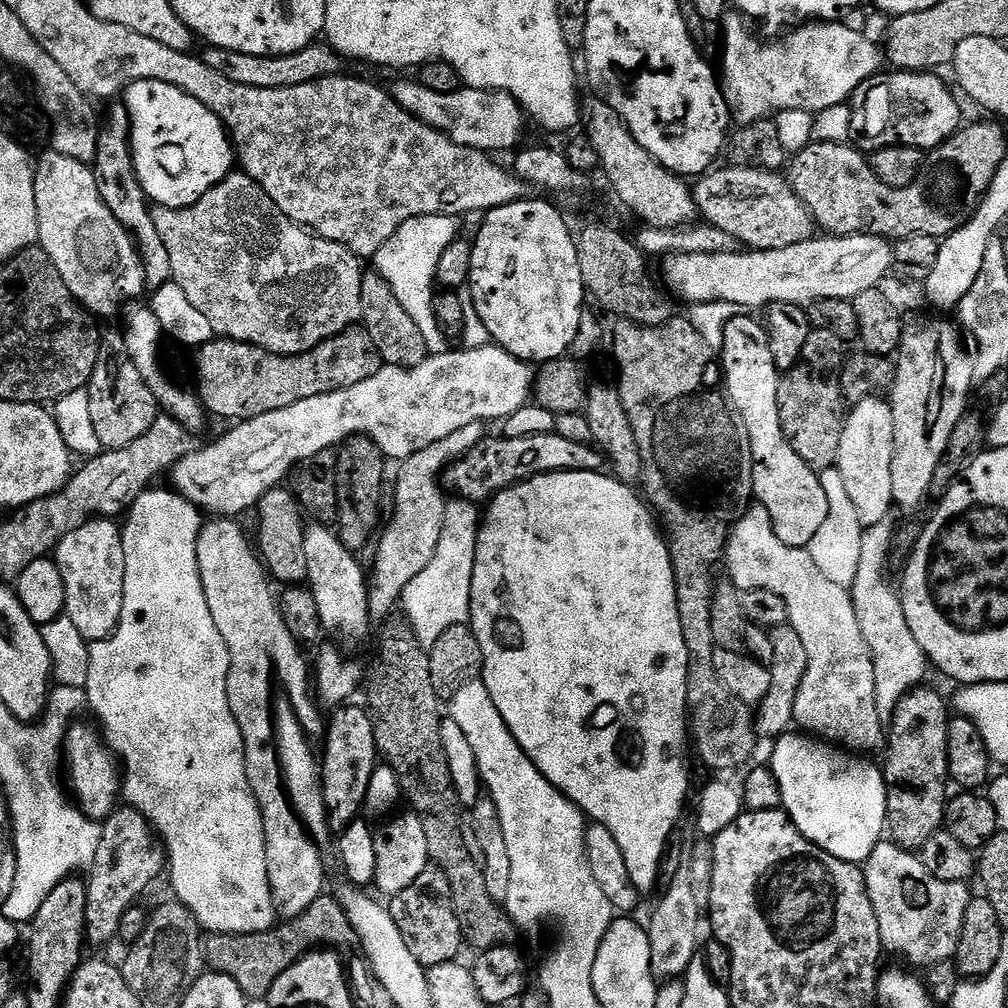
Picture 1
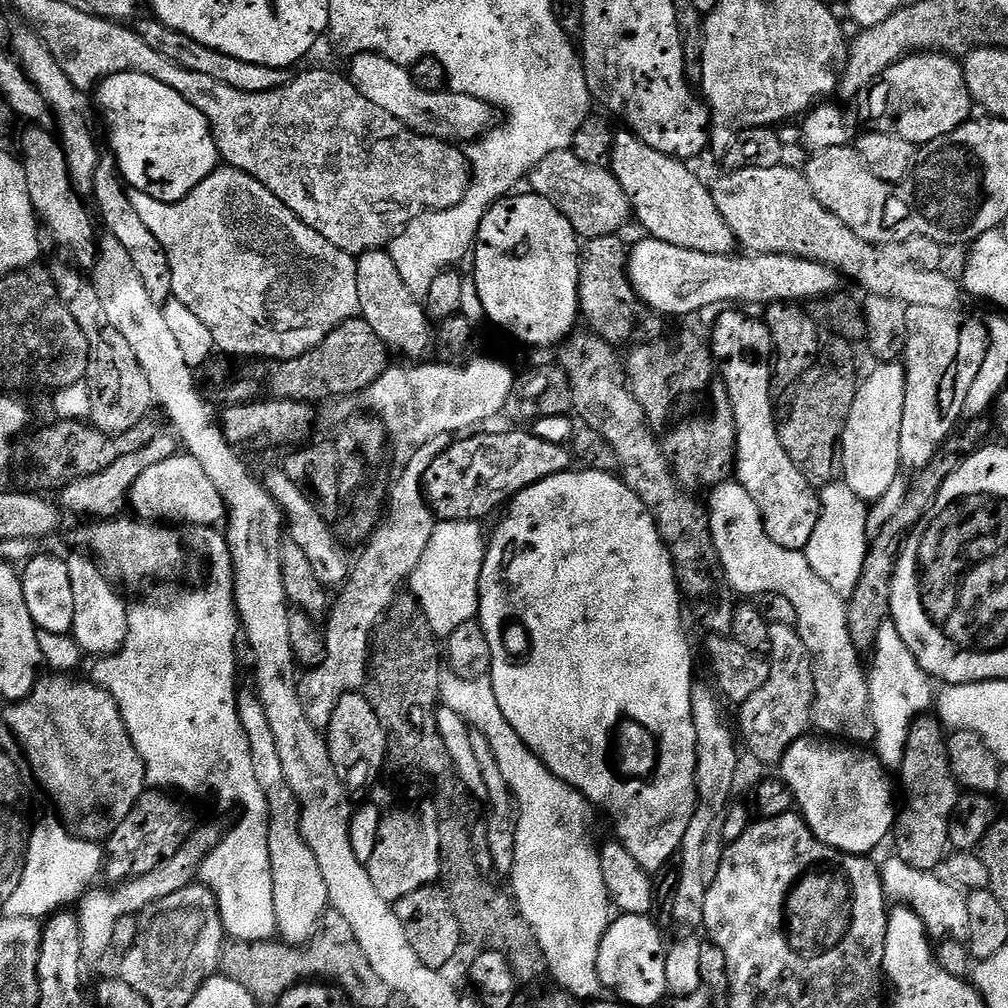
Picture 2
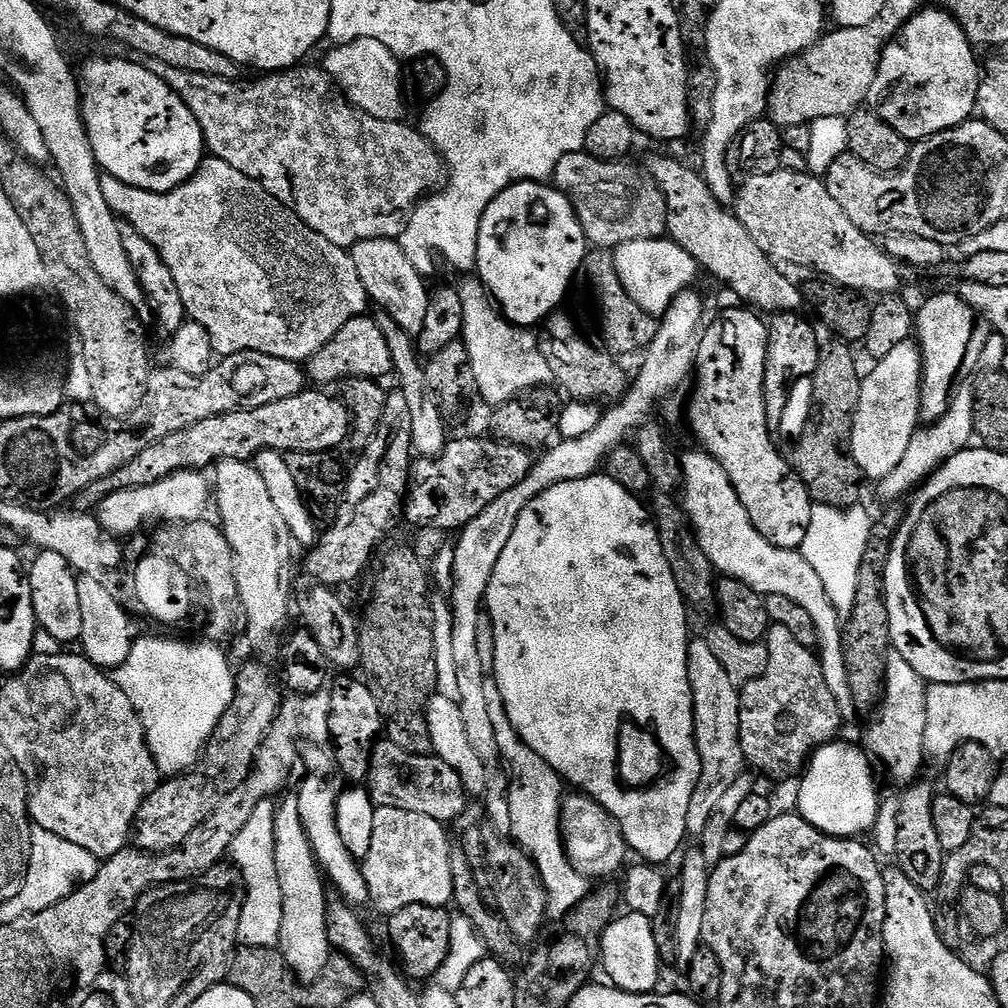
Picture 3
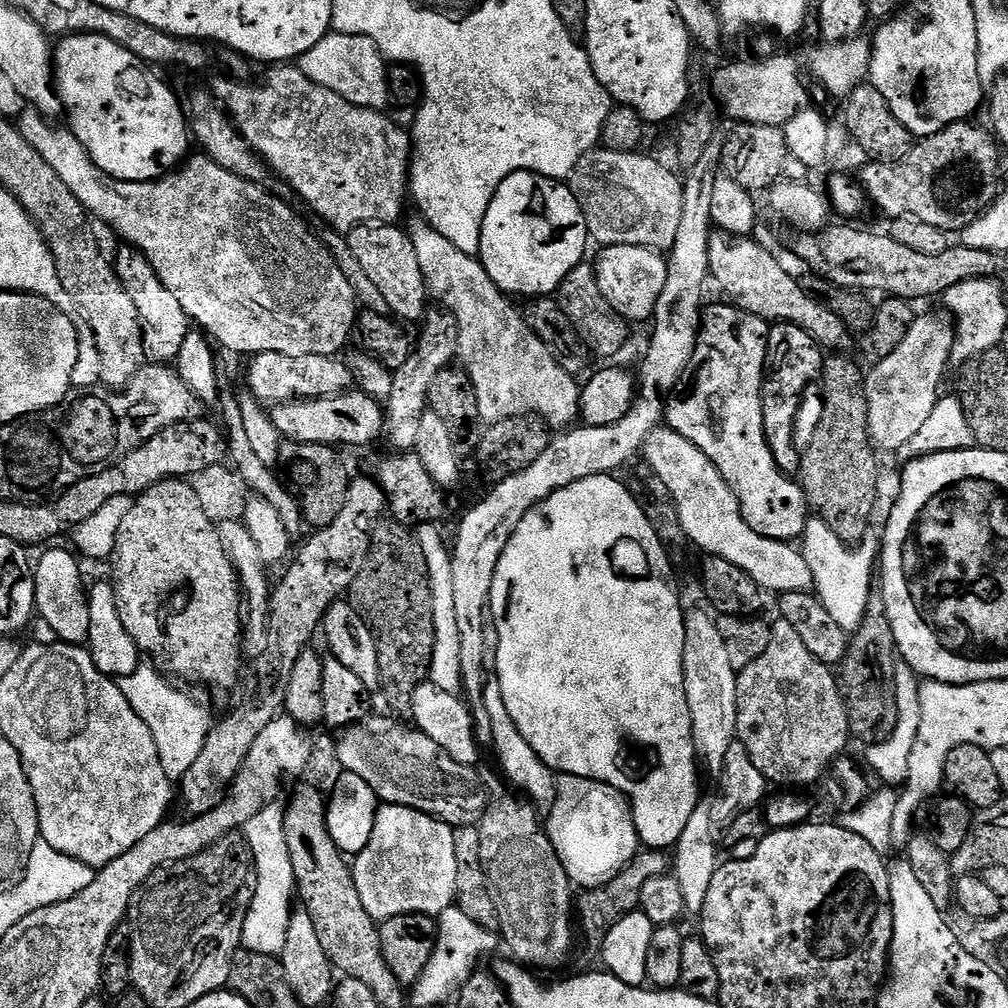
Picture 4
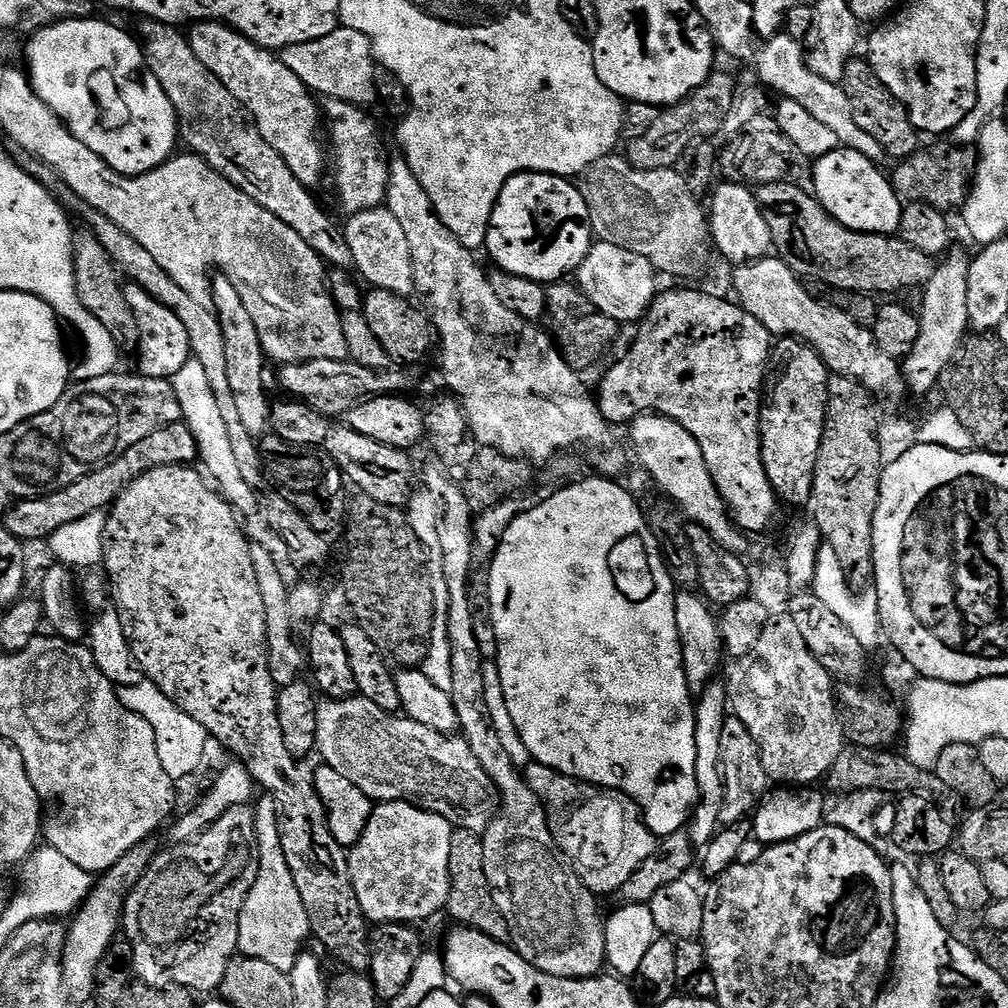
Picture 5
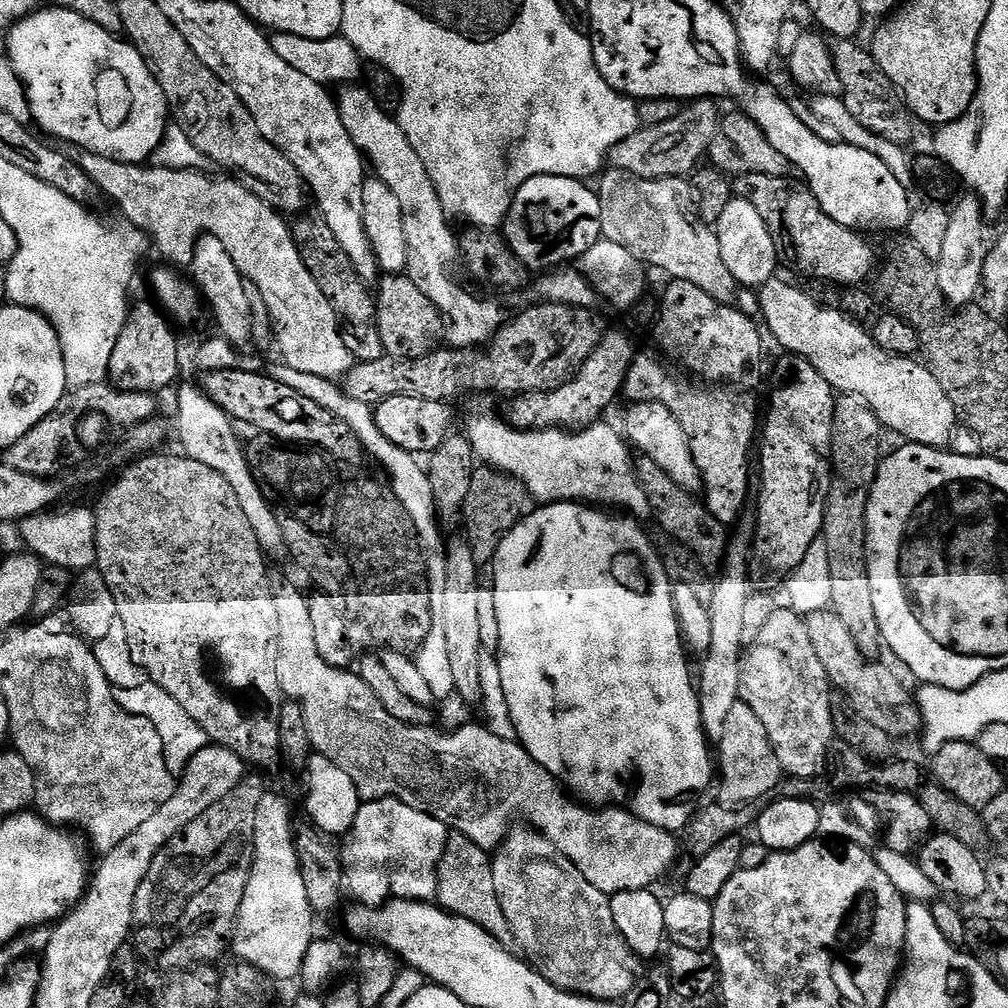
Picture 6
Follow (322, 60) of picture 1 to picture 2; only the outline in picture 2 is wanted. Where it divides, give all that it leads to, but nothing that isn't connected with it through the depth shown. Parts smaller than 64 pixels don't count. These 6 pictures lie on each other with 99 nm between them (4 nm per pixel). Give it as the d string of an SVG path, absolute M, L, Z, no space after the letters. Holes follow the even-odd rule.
M147 18L134 31L153 50L158 50L165 58L170 58L184 70L194 70L194 74L206 74L206 78L214 78L214 82L222 82L222 86L234 86L234 90L246 90L246 94L262 94L270 90L278 90L292 81L293 73L287 68L274 66L258 66L258 62L242 62L242 58L230 58L230 54L222 54L210 46L202 46L202 42L194 42L186 34L166 26L155 18Z

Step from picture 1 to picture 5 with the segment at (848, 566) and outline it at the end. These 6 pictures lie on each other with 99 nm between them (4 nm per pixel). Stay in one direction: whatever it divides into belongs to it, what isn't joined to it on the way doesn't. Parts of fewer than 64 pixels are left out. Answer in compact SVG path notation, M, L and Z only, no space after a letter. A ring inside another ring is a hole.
M823 543L819 548L818 562L815 563L812 591L837 615L838 620L850 630L850 634L858 639L864 651L873 652L874 656L876 654L883 660L884 664L880 668L882 680L885 684L883 687L889 693L894 692L900 694L900 696L905 695L915 684L918 674L914 670L914 666L910 666L910 662L906 661L906 656L897 647L893 646L892 639L881 622L876 590L868 588L868 591L864 594L864 600L860 600L848 584L850 584L849 579L845 571L842 570L840 561L835 557L834 550L828 544Z

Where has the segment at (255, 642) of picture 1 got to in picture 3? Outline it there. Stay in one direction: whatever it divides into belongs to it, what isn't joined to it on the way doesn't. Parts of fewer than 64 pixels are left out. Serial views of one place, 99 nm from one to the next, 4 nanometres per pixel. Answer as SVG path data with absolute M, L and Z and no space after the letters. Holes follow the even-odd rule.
M287 796L279 801L274 818L274 860L278 866L278 886L282 886L282 930L278 951L284 955L300 983L312 984L324 973L329 958L334 955L333 946L328 941L330 895L324 890L326 882L322 870L302 826L296 796Z

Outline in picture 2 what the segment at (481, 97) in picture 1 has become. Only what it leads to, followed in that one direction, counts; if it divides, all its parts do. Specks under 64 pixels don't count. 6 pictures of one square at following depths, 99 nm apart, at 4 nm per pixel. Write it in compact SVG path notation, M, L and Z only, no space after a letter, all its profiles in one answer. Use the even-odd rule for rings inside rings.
M358 52L351 57L350 79L362 98L382 106L386 114L394 114L410 130L423 136L433 136L436 140L447 140L464 146L481 136L493 125L494 109L485 100L470 94L458 94L451 90L431 92L414 86L411 71L403 63L379 56L377 52Z

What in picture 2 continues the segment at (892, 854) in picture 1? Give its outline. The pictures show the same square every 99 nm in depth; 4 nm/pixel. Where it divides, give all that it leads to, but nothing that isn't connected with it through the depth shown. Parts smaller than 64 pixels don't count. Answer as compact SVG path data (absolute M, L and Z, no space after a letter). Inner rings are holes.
M889 858L883 861L880 868L880 881L884 883L884 895L889 901L905 908L911 908L912 912L924 923L924 931L929 937L960 938L967 933L965 893L955 884L931 872L914 870L906 862L899 858Z

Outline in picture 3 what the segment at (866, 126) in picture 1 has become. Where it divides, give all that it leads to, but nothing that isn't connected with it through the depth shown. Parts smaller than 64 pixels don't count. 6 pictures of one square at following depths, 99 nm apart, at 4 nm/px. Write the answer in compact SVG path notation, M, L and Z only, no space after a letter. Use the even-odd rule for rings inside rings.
M939 6L923 8L886 46L867 99L871 111L876 112L882 122L894 126L894 130L909 142L924 140L942 130L965 124L977 111L976 99L982 75L981 65L976 65L975 51L977 49L962 26L947 10Z

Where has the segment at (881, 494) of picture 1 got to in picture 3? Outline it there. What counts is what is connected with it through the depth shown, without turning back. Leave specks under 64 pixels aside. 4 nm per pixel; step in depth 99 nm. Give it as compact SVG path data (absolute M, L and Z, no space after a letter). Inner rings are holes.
M915 343L894 346L886 358L871 365L872 373L863 377L856 413L852 416L851 453L861 473L873 482L886 478L902 459L910 440L921 427L920 383L924 358Z

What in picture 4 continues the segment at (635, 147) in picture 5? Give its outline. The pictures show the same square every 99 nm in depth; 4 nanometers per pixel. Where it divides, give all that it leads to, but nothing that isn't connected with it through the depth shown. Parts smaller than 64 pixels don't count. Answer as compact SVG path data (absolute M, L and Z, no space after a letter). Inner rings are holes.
M769 55L764 60L740 60L737 64L724 64L710 76L716 100L741 124L783 128L800 111L807 109L808 92L800 77L800 68L792 56Z

